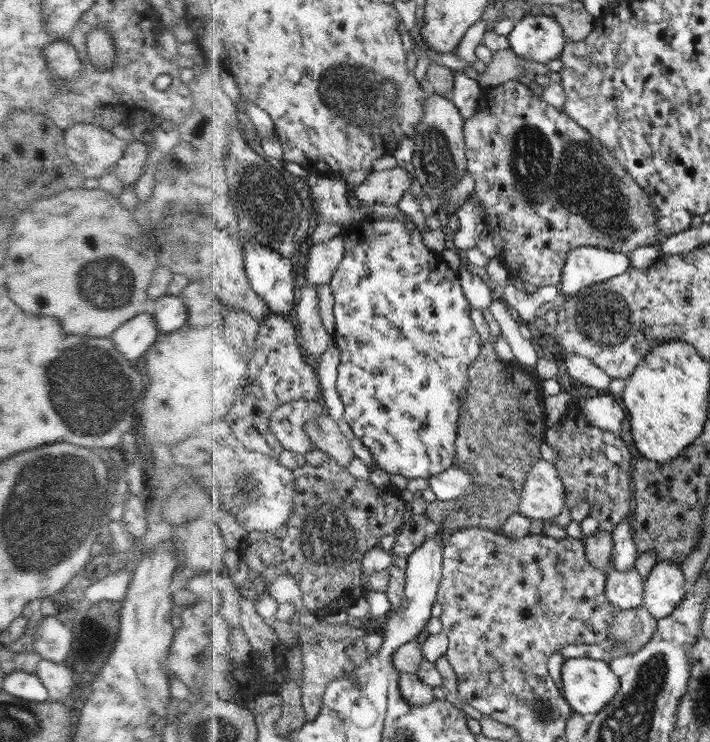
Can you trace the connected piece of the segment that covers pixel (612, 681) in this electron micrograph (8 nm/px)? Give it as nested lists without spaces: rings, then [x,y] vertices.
[[[589,658],[566,659],[561,671],[563,696],[572,700],[572,708],[580,715],[602,711],[618,694],[622,682],[610,670],[607,660]]]

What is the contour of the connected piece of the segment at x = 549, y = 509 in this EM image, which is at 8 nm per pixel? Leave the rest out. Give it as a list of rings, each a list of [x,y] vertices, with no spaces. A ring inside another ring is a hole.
[[[540,459],[529,471],[519,498],[519,513],[531,520],[552,520],[562,512],[566,485],[553,462]]]

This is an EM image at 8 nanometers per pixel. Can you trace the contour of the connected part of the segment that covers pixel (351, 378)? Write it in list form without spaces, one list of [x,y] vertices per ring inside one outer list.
[[[365,219],[351,224],[343,235],[347,253],[340,268],[331,282],[335,297],[336,329],[334,332],[336,346],[341,352],[341,363],[338,367],[337,390],[345,404],[345,420],[351,425],[355,436],[361,438],[370,451],[376,455],[380,469],[392,474],[402,474],[407,479],[431,478],[435,474],[446,472],[459,462],[458,442],[456,441],[456,422],[458,410],[462,406],[461,395],[467,390],[470,382],[471,365],[482,354],[482,342],[472,317],[468,300],[462,294],[458,272],[447,266],[446,260],[436,252],[436,248],[428,248],[428,240],[424,240],[422,230],[408,220]]]

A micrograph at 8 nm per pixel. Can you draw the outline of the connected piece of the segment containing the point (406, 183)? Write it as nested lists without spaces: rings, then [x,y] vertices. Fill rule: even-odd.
[[[398,166],[392,170],[372,172],[361,186],[356,187],[355,196],[362,207],[376,207],[378,204],[398,205],[408,190],[412,190],[414,179],[410,172]]]

